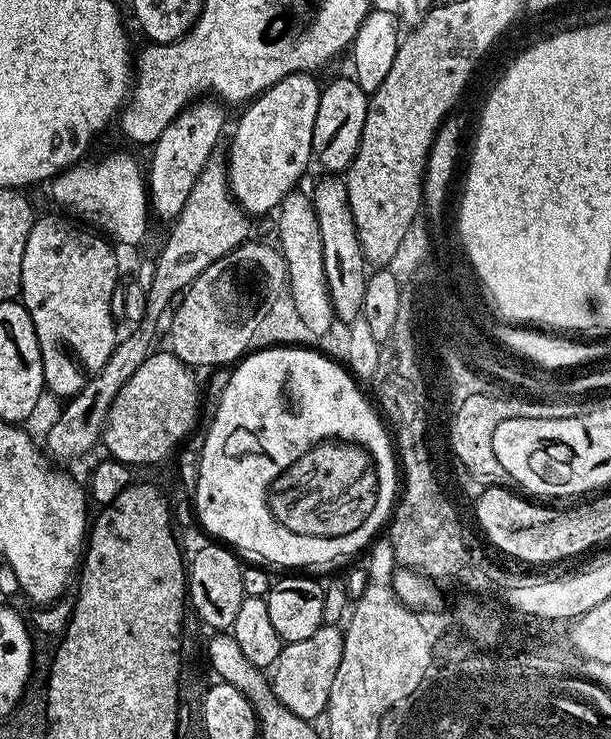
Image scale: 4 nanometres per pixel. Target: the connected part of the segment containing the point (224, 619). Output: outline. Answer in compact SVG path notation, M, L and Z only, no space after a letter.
M208 542L205 548L197 550L190 556L190 563L186 568L186 596L190 601L190 608L200 615L200 620L212 630L231 629L234 618L238 618L238 606L242 606L245 592L243 590L242 562L231 547L220 542Z

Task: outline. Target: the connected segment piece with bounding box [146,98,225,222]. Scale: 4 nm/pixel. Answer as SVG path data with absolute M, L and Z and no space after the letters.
M200 98L183 108L162 130L157 138L152 152L152 165L146 168L146 189L150 197L150 208L166 222L175 220L182 206L186 206L186 198L190 198L190 190L194 190L194 182L198 174L206 166L208 160L213 159L216 143L224 132L224 108L223 103L212 98Z

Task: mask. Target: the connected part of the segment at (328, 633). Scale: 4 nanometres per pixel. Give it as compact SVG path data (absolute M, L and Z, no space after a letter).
M321 624L310 638L302 638L302 642L293 644L285 643L284 648L280 651L280 657L275 662L270 672L272 689L274 694L282 702L282 706L289 708L298 718L312 722L317 718L323 717L328 707L330 698L330 686L334 686L334 674L338 674L338 662L342 662L342 650L344 649L344 633L337 625Z

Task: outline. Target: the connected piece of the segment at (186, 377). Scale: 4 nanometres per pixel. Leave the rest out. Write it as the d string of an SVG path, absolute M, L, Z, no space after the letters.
M153 351L135 370L109 408L108 420L104 424L102 448L111 459L129 466L136 464L156 464L168 455L175 453L187 441L196 427L202 403L201 385L196 385L197 373L183 364L171 351Z

